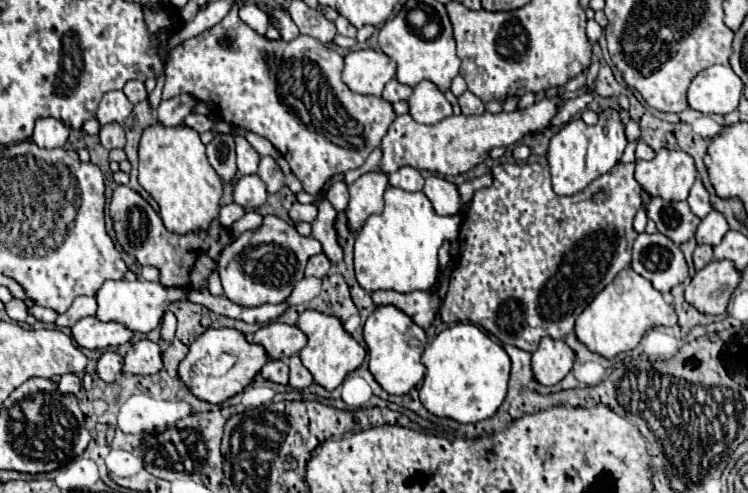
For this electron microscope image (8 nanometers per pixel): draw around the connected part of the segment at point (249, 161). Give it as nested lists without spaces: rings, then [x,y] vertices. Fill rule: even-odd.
[[[235,136],[237,142],[237,168],[239,174],[255,174],[257,166],[259,166],[259,154],[255,152],[255,148],[241,136]]]

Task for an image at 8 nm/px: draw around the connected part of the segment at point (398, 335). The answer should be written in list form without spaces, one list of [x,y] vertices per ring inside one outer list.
[[[377,306],[365,320],[365,344],[369,348],[369,370],[381,388],[389,394],[407,394],[425,376],[425,366],[419,362],[429,338],[427,330],[421,330],[403,310],[397,306]]]

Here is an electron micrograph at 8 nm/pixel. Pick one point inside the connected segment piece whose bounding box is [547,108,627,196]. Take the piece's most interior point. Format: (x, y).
(577, 154)

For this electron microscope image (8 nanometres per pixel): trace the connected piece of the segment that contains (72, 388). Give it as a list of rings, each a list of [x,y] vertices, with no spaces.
[[[63,374],[59,382],[59,390],[63,394],[79,394],[81,390],[81,380],[75,374]]]

